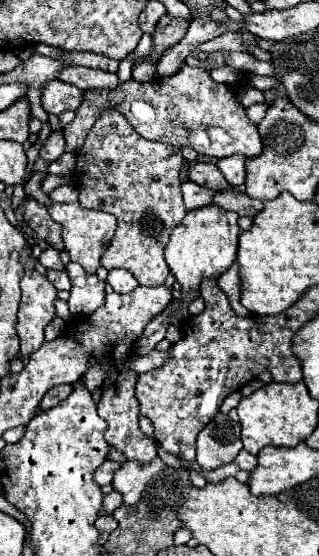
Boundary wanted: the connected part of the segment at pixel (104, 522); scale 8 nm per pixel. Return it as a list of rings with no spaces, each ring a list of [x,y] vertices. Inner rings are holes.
[[[101,515],[101,517],[97,517],[95,527],[99,533],[111,533],[117,529],[117,521],[113,519],[113,515]]]

